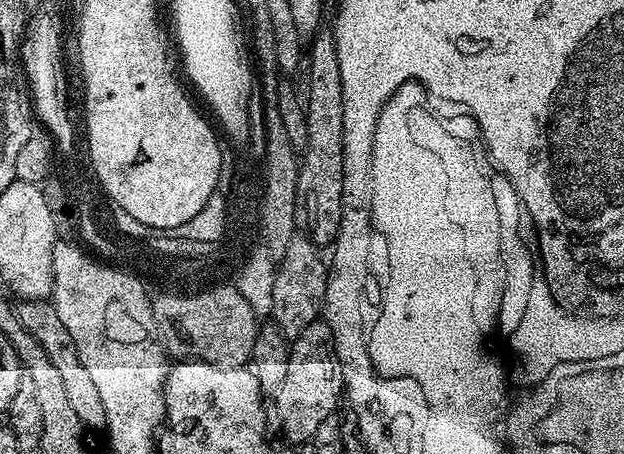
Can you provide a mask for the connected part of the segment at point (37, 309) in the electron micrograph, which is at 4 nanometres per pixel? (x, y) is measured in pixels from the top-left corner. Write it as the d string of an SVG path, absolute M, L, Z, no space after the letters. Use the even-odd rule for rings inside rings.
M22 300L17 303L16 313L22 327L38 341L40 348L44 348L44 352L48 354L48 360L52 360L54 367L60 371L60 377L66 389L68 400L72 403L76 416L80 416L83 427L87 431L101 431L106 424L104 404L100 400L88 371L84 368L84 364L80 364L80 356L76 352L76 344L72 344L72 336L68 336L68 328L64 328L53 301L32 300L28 302Z

